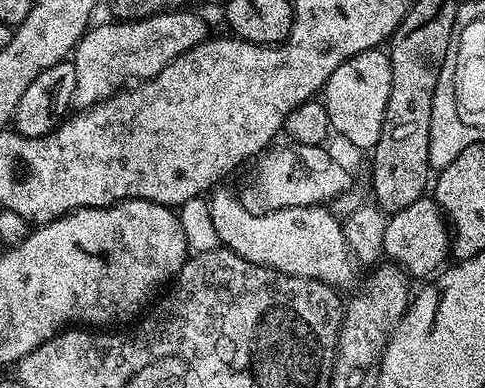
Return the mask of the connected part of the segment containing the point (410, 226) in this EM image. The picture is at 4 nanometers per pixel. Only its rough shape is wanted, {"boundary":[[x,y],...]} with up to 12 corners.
{"boundary":[[435,197],[389,217],[384,258],[419,280],[449,261]]}

